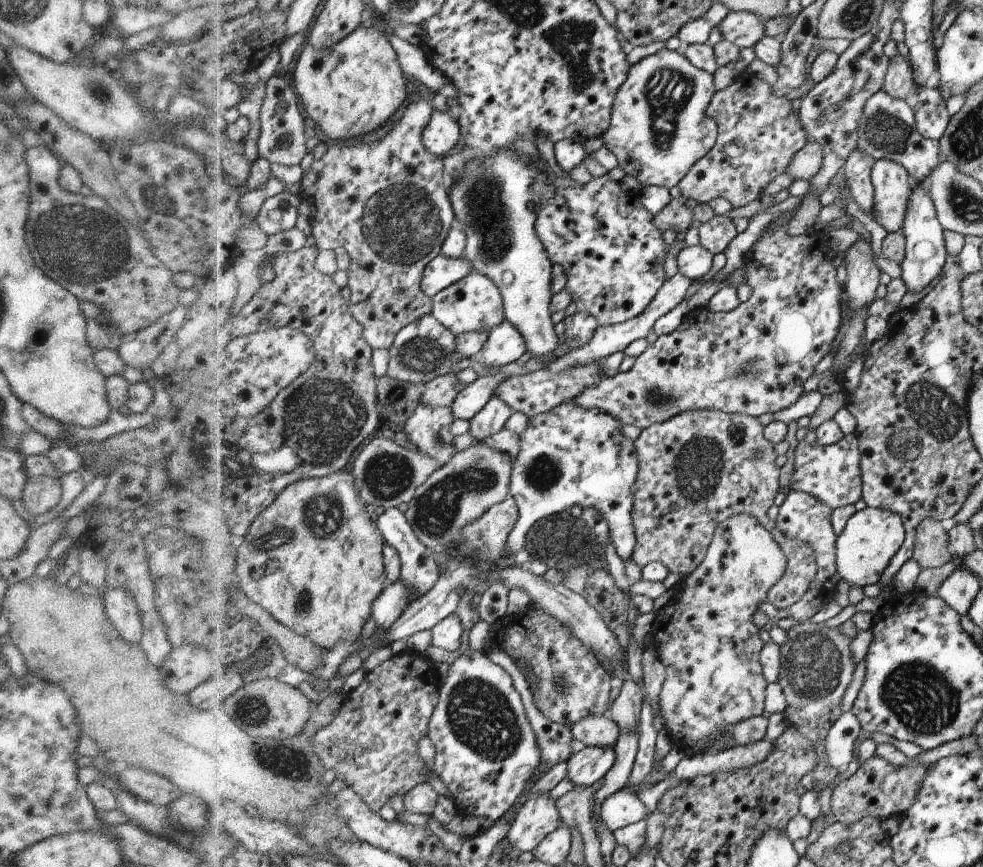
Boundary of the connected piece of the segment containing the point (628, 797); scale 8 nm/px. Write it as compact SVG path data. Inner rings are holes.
M621 789L601 802L599 813L601 820L607 826L606 830L614 833L617 829L642 820L646 816L646 808L636 793Z

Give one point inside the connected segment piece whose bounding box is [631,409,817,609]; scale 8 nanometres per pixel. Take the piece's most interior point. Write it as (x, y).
(697, 470)

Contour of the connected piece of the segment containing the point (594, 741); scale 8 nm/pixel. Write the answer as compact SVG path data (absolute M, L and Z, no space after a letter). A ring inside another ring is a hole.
M589 715L571 727L573 738L586 746L614 747L619 739L619 726L605 715Z

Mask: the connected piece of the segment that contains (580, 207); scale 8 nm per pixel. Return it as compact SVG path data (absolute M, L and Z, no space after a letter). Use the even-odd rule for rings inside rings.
M609 174L592 178L588 184L555 189L553 198L543 206L535 224L536 234L550 256L552 265L562 266L567 284L565 290L576 305L576 312L588 313L598 321L599 327L624 323L642 314L646 306L664 285L664 258L666 244L653 222L653 215L640 201L640 192L624 192L619 182L614 182Z

